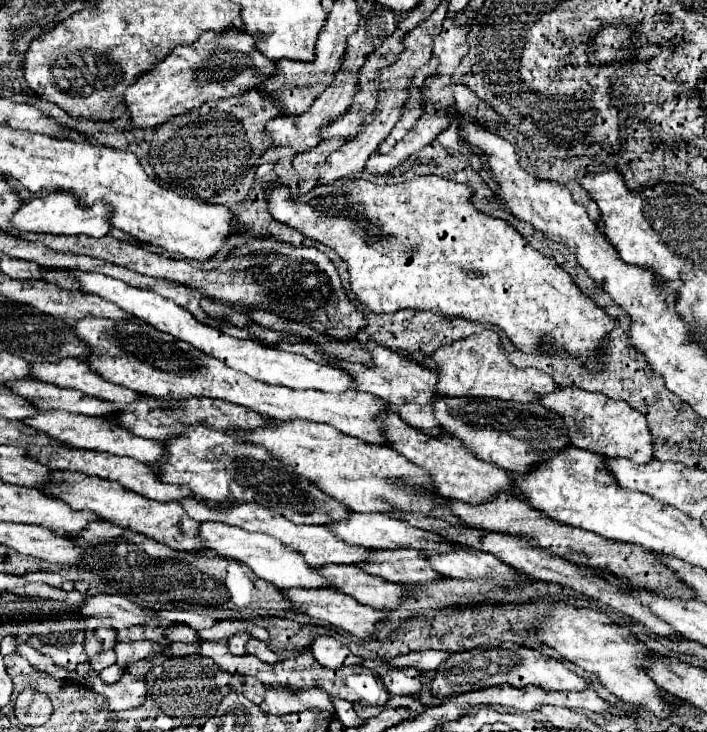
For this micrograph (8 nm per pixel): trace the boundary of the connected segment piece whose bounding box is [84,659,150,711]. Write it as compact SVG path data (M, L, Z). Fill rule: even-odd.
M142 659L138 663L128 665L124 669L122 679L116 681L114 685L102 683L98 671L90 671L88 675L84 675L84 679L88 679L88 685L92 685L98 693L102 693L110 699L110 707L114 711L120 711L120 709L132 709L132 707L138 707L144 703L144 695L146 695L144 675L148 669L150 669L148 661Z

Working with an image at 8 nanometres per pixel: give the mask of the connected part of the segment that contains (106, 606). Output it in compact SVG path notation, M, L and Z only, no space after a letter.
M92 595L86 597L80 613L84 617L110 617L118 619L126 625L138 625L142 623L150 611L144 605L138 605L134 601L126 601L126 597L120 595Z

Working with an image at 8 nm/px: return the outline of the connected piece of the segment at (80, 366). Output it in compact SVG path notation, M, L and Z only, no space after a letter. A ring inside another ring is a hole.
M68 357L56 363L32 363L30 373L36 379L58 385L62 389L78 389L82 393L90 393L90 397L102 397L102 401L110 403L132 403L138 393L120 385L114 385L102 379L98 373L90 371L84 359Z

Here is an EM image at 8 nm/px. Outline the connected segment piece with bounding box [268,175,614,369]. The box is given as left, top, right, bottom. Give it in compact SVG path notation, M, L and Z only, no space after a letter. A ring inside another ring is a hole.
M424 175L398 185L376 185L352 177L330 195L312 203L296 203L292 201L288 187L274 187L268 203L276 221L334 249L346 261L350 289L372 313L382 315L412 307L490 323L504 331L514 347L524 353L534 351L540 343L538 339L544 335L552 335L558 347L574 353L586 367L596 369L592 359L596 357L604 335L612 331L614 321L604 315L592 299L580 293L570 275L560 269L552 257L536 251L508 221L476 211L470 201L442 201L442 177ZM468 271L474 271L474 277L470 277Z

